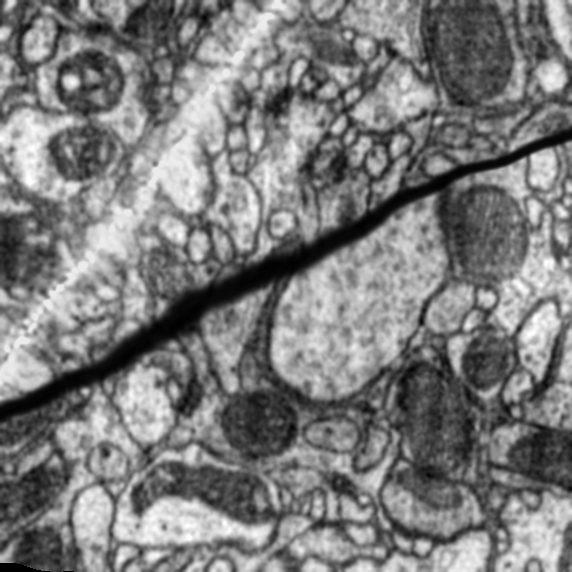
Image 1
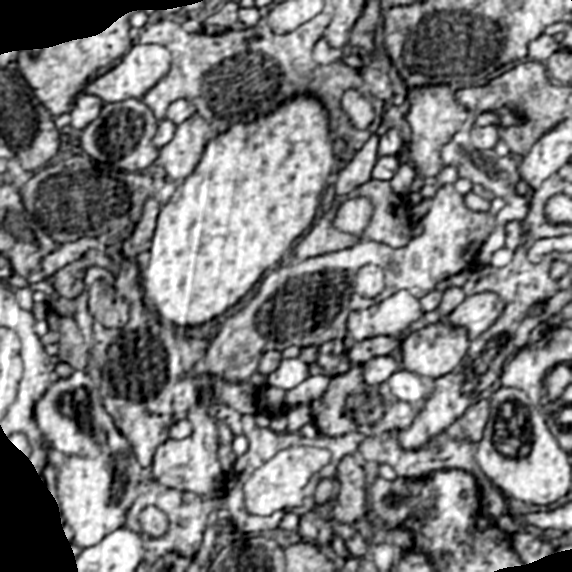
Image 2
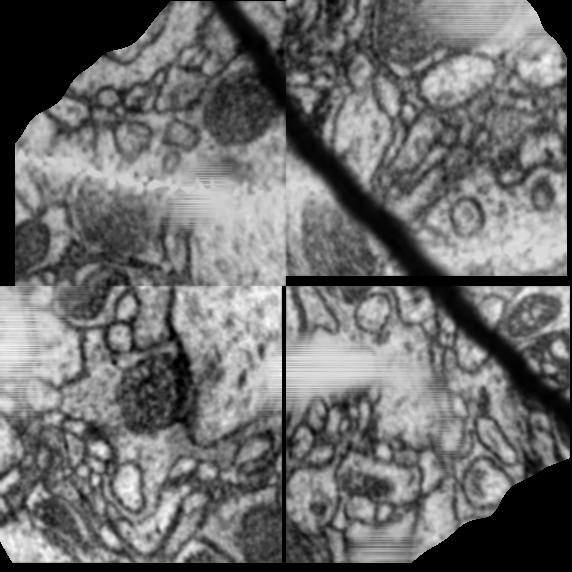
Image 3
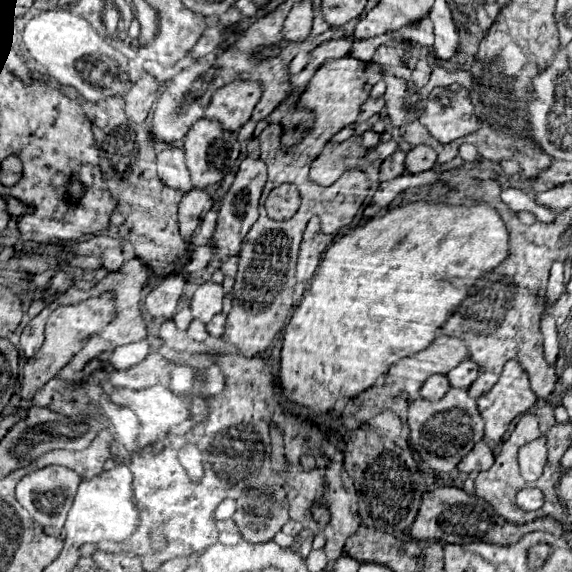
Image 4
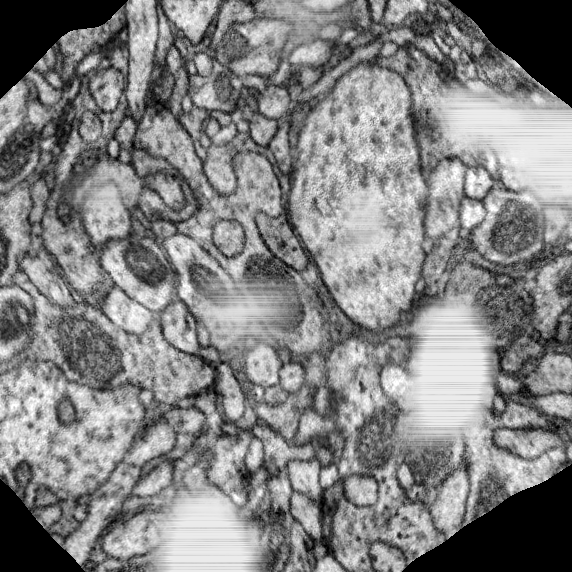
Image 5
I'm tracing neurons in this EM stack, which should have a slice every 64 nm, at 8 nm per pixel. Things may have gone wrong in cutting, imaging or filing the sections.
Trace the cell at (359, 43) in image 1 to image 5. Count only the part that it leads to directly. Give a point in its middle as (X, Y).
(204, 63)

